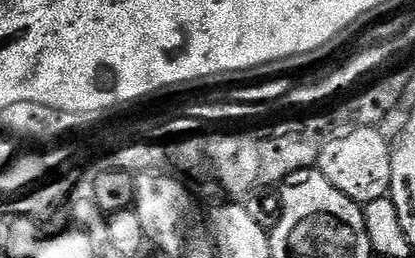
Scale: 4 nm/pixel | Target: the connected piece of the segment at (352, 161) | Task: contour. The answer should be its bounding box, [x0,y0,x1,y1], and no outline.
[318,128,392,206]

